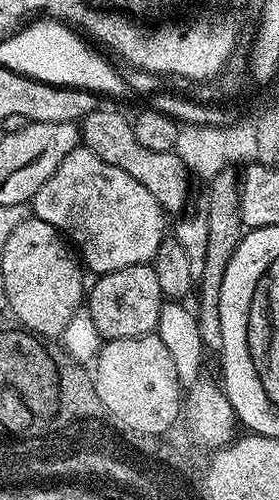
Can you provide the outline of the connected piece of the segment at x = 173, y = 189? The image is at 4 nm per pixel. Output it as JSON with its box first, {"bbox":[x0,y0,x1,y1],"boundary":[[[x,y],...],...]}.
{"bbox":[81,108,189,215],"boundary":[[[97,108],[89,112],[81,123],[81,142],[89,152],[93,152],[93,156],[101,156],[105,164],[113,164],[113,168],[121,168],[121,172],[129,172],[129,176],[133,176],[137,184],[142,184],[168,215],[178,215],[178,210],[186,204],[189,166],[170,150],[153,152],[142,147],[137,141],[132,119],[126,118],[121,111]]]}

